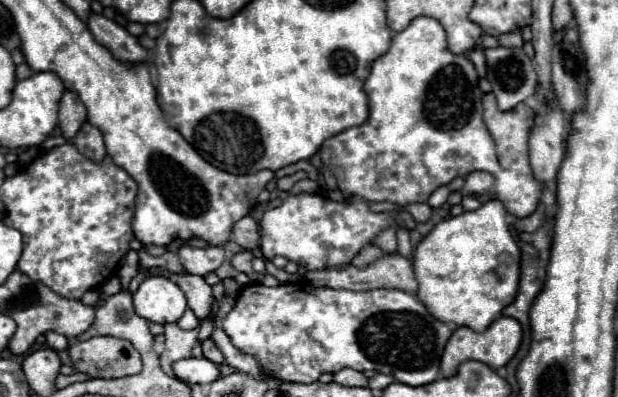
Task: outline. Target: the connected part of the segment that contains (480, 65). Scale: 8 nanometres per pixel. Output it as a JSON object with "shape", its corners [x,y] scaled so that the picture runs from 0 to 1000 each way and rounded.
{"shape":[[[772,118],[772,123],[759,128],[756,139],[759,139],[762,159],[769,164],[769,174],[772,174],[775,194],[785,194],[785,139],[782,139],[782,123],[778,123],[778,118]]]}

